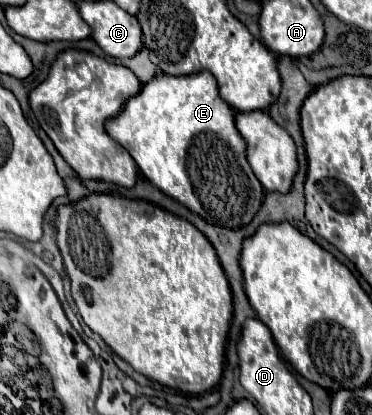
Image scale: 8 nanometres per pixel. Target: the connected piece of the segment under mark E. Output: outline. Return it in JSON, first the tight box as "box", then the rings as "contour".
{"box":[106,71,264,229],"contour":[[[202,71],[186,77],[156,75],[138,95],[128,99],[124,109],[106,123],[106,131],[116,139],[136,161],[140,171],[168,197],[180,201],[190,211],[198,213],[212,225],[238,229],[252,221],[264,199],[264,187],[252,173],[246,161],[246,141],[234,125],[234,111],[220,99],[216,79]]]}

